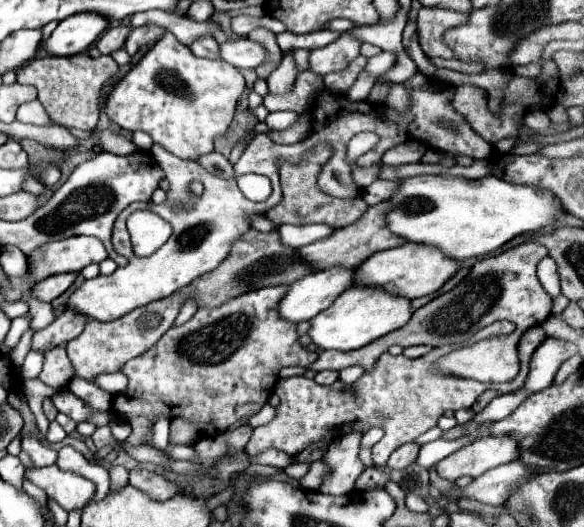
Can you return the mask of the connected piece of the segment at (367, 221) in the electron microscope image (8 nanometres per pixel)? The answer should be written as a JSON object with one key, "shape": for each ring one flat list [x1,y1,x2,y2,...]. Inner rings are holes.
{"shape":[[389,200,371,206,355,224,345,226,341,230,335,230,329,238,323,238,319,242,313,242,309,246,299,248,301,258,307,260,307,262,311,262,313,266,317,266,319,270,325,270,327,266,347,266,347,268,355,268,361,262,365,262,369,256,373,256,375,252,403,246,407,240,401,238,401,236,397,236,397,234,393,234,387,228,387,212,389,210,391,210,391,202]]}

